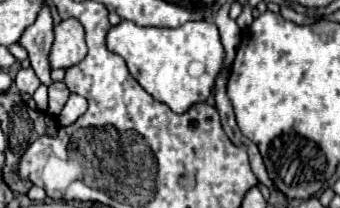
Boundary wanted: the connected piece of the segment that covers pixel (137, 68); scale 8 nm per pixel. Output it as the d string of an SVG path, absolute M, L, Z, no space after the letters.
M122 21L118 27L112 27L108 33L108 49L112 53L118 53L126 65L132 77L156 99L166 103L174 113L186 113L192 105L204 103L216 83L216 77L222 69L224 61L224 47L220 43L218 27L208 21L188 21L182 27L176 29L160 29L160 27L140 27L132 21Z

